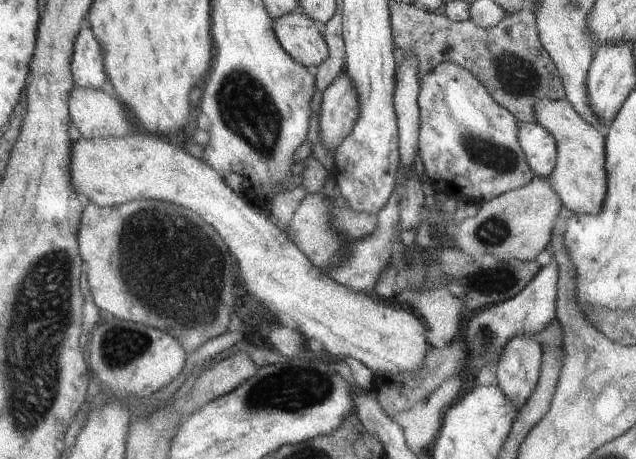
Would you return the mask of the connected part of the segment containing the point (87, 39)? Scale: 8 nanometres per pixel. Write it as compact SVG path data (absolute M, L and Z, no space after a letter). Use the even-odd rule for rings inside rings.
M87 24L80 30L80 38L76 38L71 67L76 87L109 89L102 44Z

